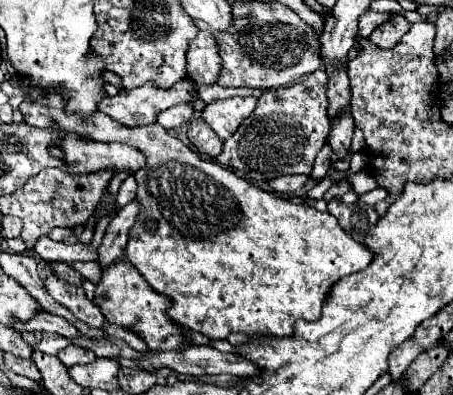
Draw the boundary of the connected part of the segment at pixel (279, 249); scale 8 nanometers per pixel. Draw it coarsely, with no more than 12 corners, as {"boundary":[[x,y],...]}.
{"boundary":[[19,109],[137,147],[125,257],[209,339],[287,337],[373,259],[331,213],[159,123]]}

